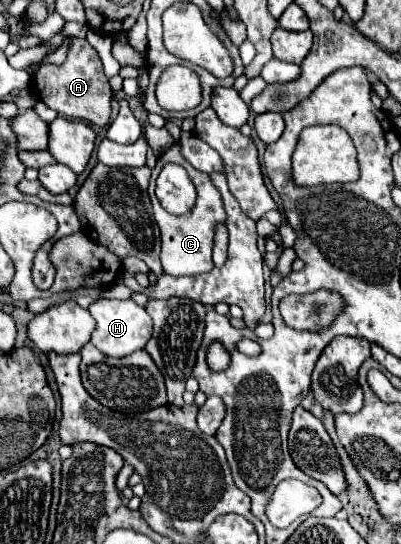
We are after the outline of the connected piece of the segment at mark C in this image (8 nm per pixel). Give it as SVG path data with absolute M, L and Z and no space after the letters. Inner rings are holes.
M173 143L171 149L167 149L167 153L163 153L163 157L157 159L157 165L153 167L153 175L151 175L151 181L149 181L149 197L151 197L151 203L153 203L153 211L155 211L155 221L161 229L161 265L163 265L163 271L165 273L171 273L171 275L199 275L199 273L205 273L205 271L211 271L213 269L213 261L211 261L211 253L213 253L213 237L215 237L215 225L219 223L225 223L227 221L227 213L223 209L223 201L221 201L221 193L213 189L213 183L211 179L201 173L201 171L195 171L191 167L191 163L181 155L181 149L179 149L179 143ZM167 163L179 163L187 169L191 181L195 183L197 187L197 205L195 209L187 215L187 217L175 217L171 213L165 213L163 209L159 209L159 203L157 203L157 197L155 197L155 179L161 171L163 165Z

